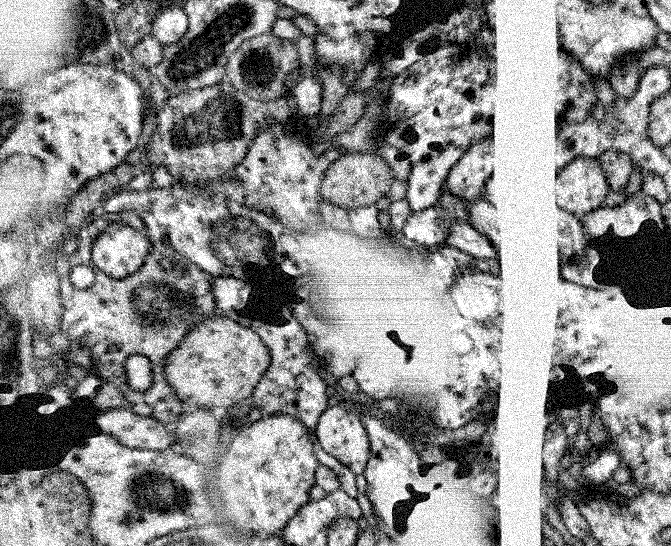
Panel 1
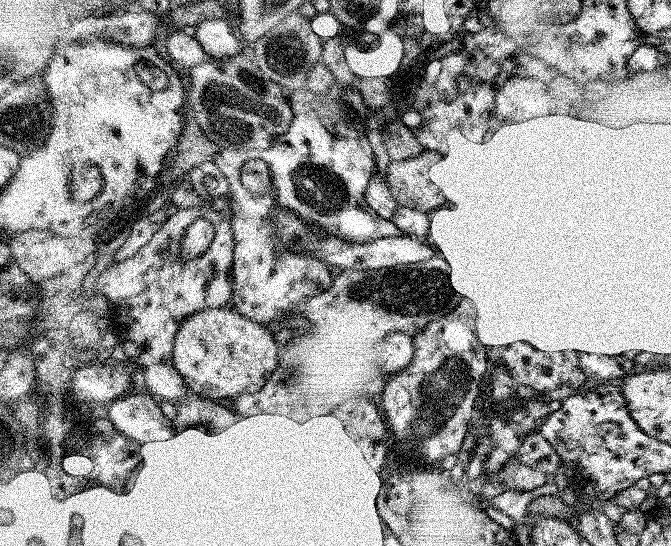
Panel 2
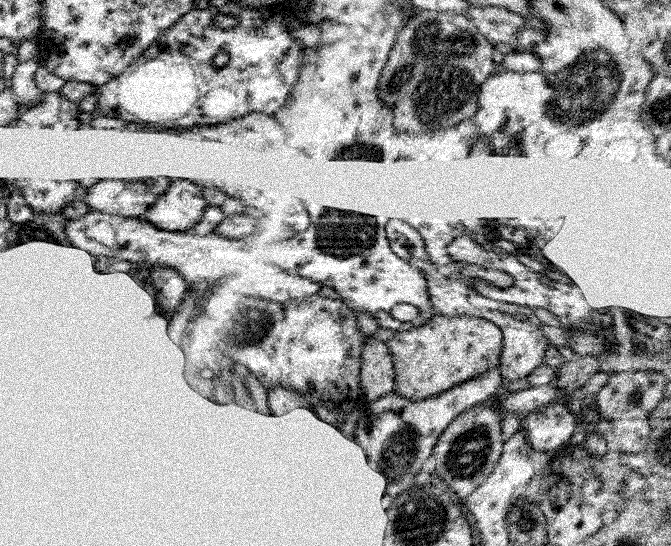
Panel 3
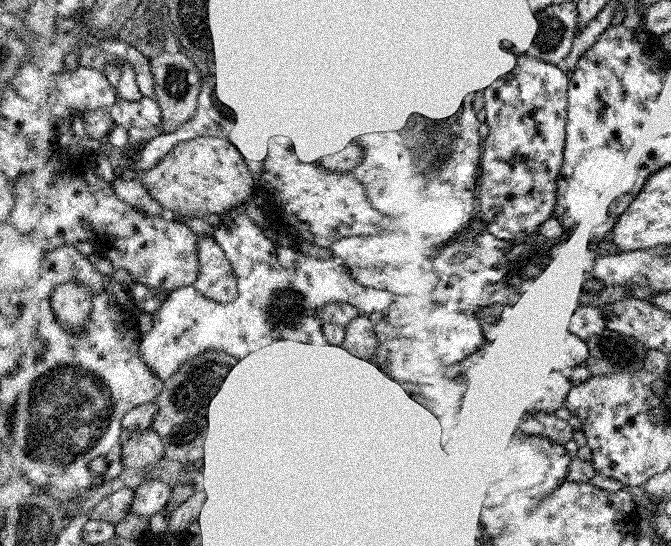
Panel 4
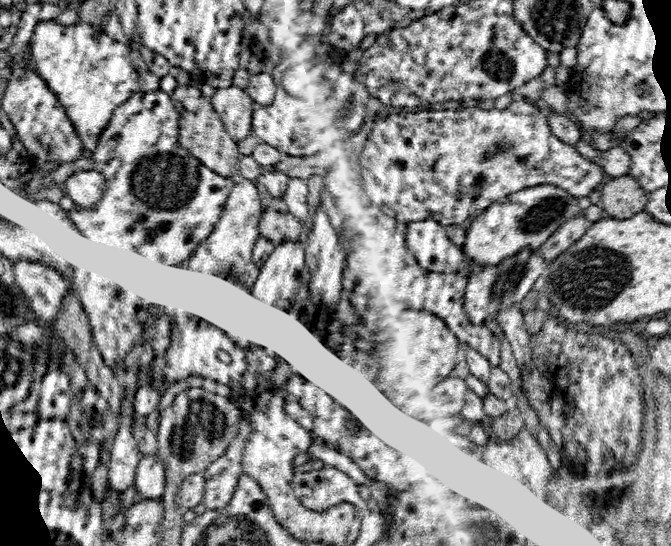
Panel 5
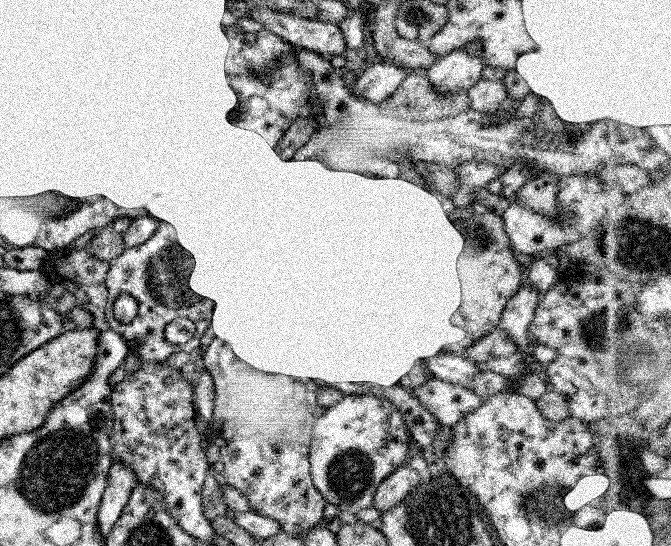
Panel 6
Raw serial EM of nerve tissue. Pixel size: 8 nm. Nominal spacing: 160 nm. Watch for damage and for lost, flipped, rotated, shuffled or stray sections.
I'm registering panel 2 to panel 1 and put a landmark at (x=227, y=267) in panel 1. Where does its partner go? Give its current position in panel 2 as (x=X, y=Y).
(x=259, y=248)

